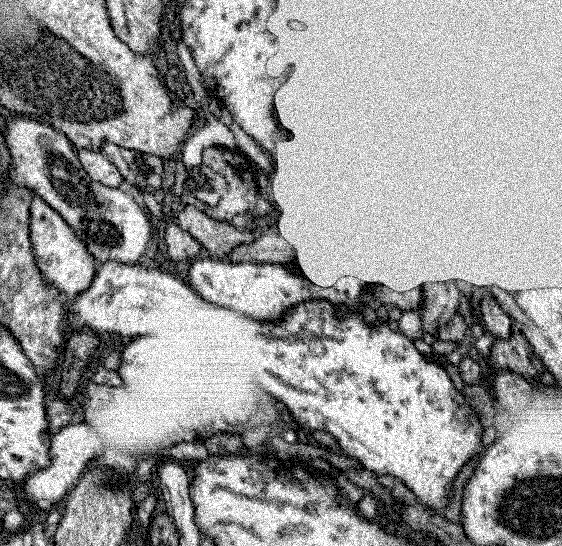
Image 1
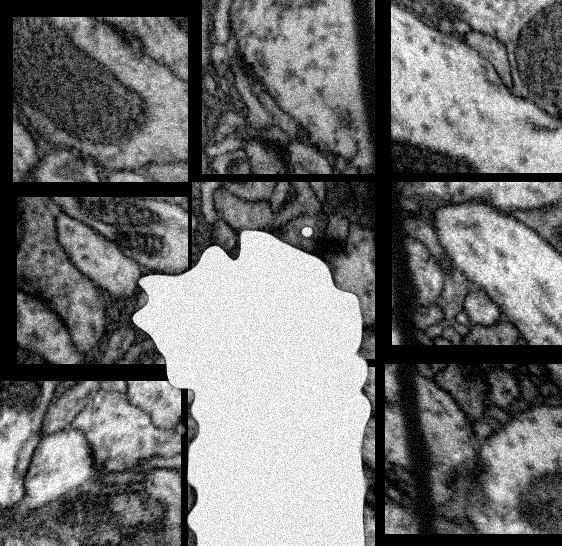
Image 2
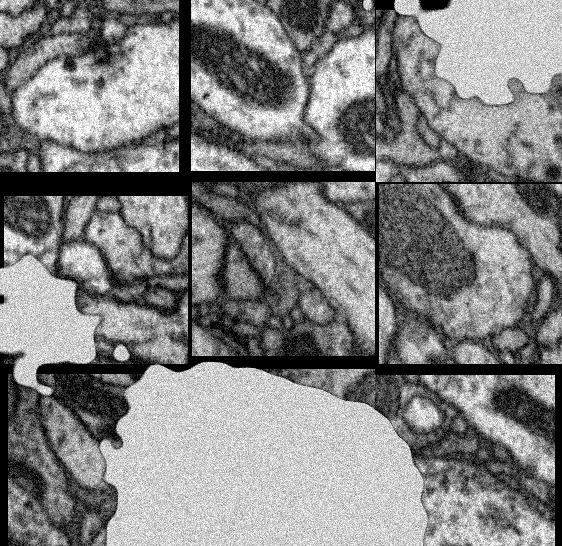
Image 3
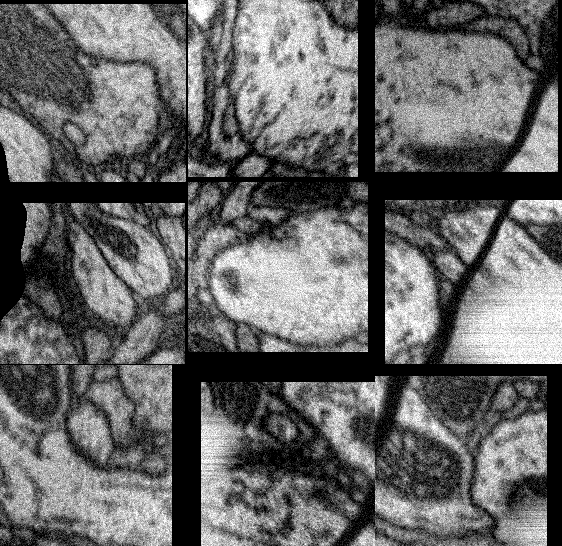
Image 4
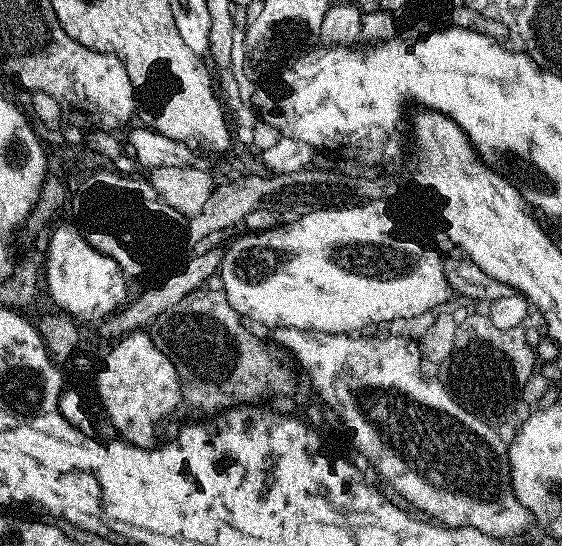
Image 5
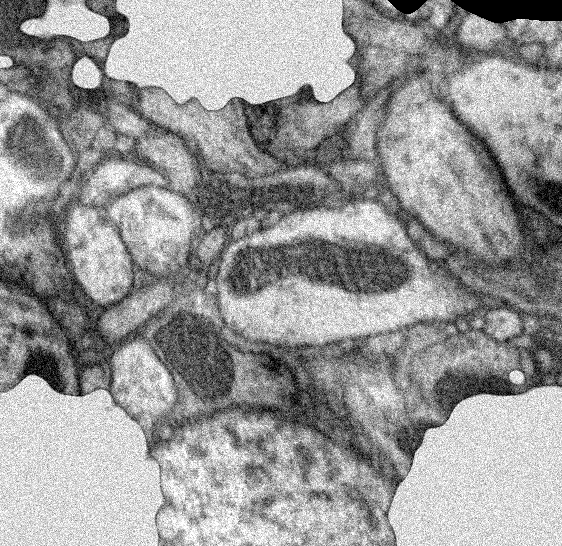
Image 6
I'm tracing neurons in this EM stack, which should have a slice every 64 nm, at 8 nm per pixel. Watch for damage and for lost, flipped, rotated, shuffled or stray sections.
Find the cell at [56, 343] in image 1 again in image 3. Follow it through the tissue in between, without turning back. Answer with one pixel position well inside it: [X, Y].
[24, 442]

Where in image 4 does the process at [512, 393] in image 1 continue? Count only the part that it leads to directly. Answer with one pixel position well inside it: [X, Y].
[506, 398]

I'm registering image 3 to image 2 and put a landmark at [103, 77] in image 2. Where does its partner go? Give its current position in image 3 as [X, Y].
[448, 236]

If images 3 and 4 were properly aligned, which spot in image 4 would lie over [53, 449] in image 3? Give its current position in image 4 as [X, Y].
[72, 274]

